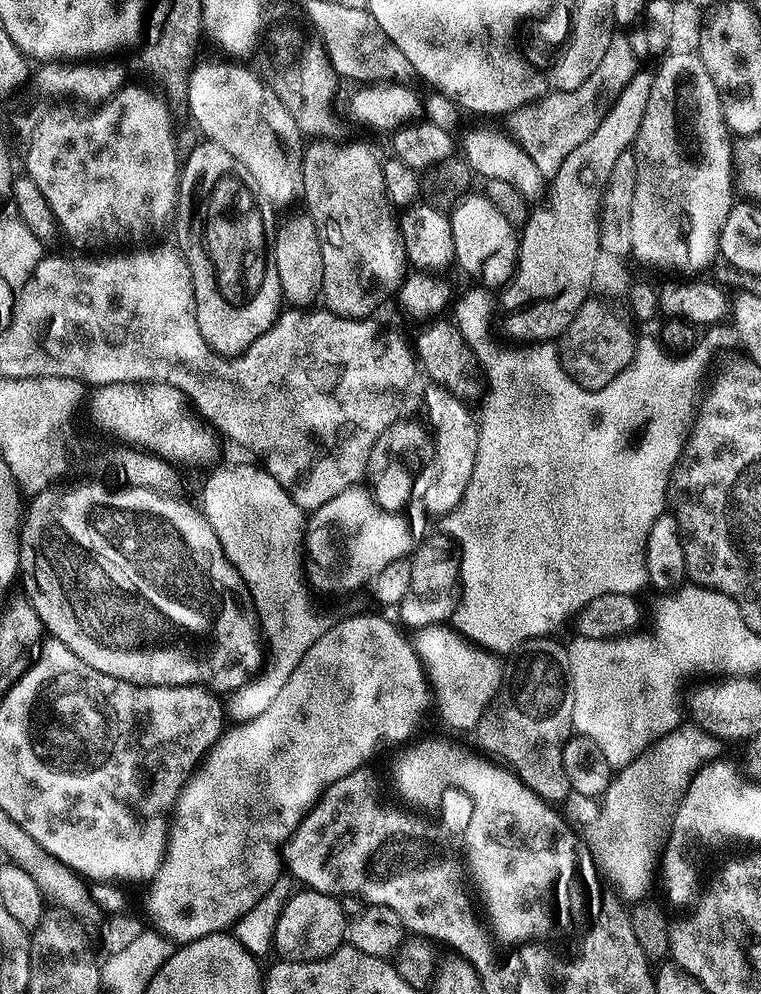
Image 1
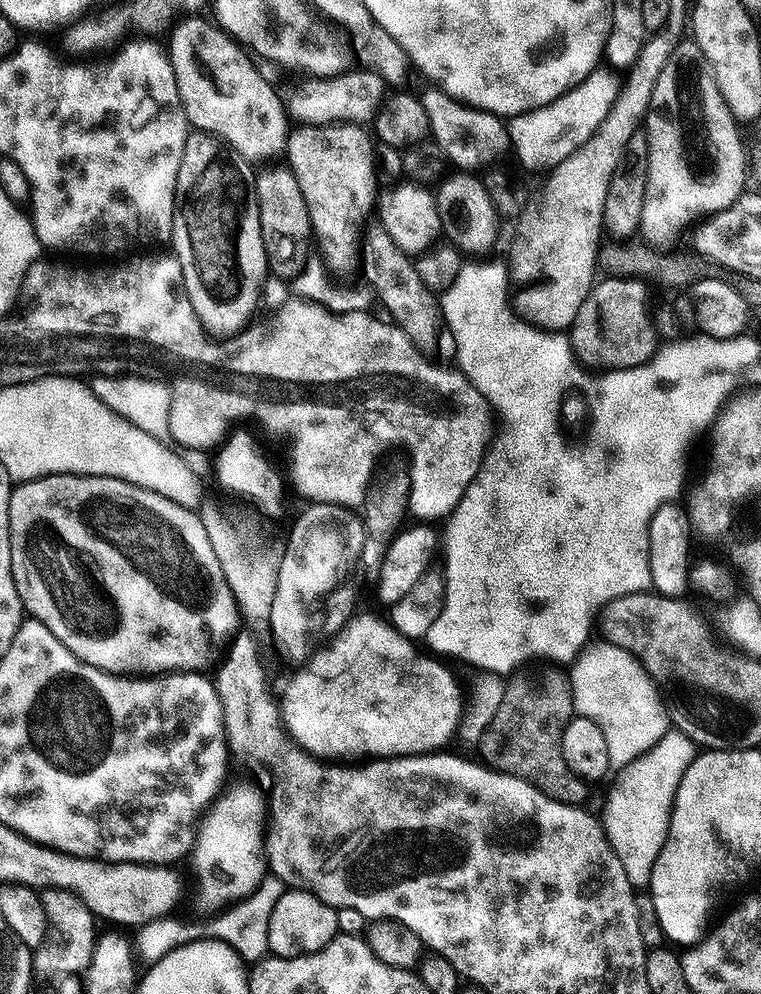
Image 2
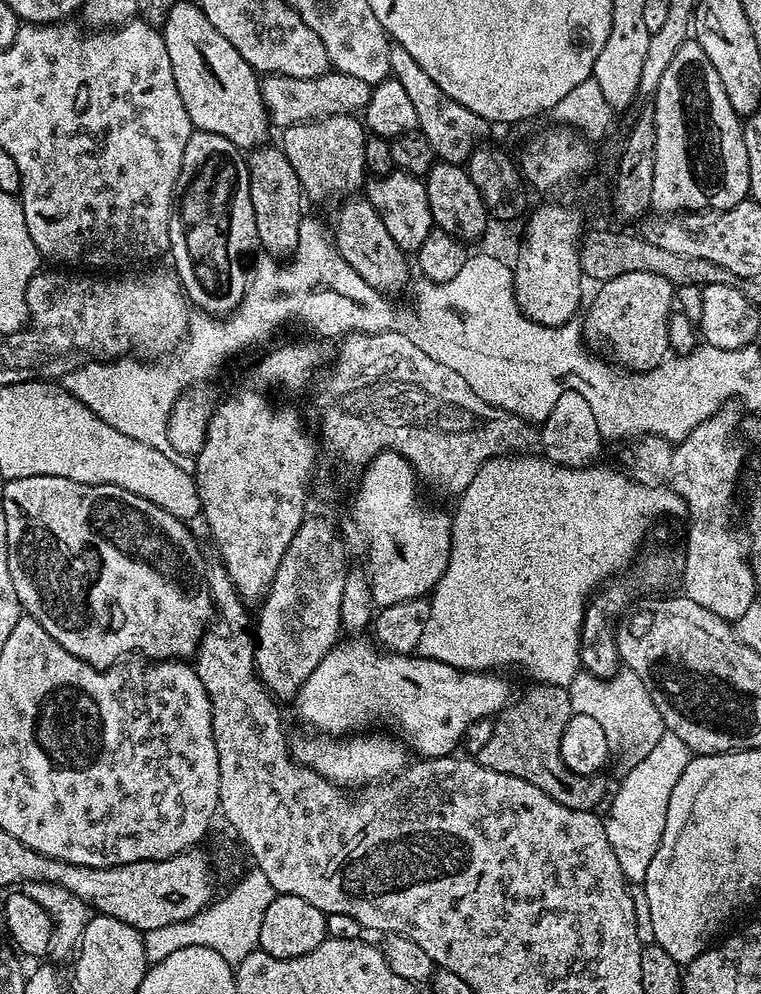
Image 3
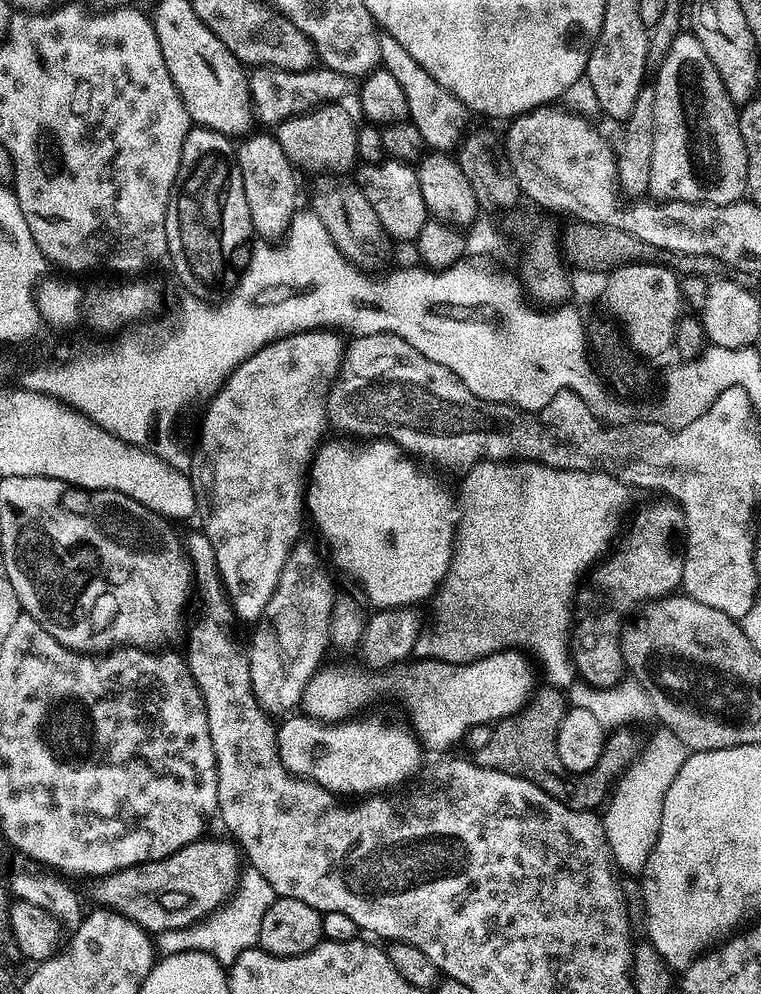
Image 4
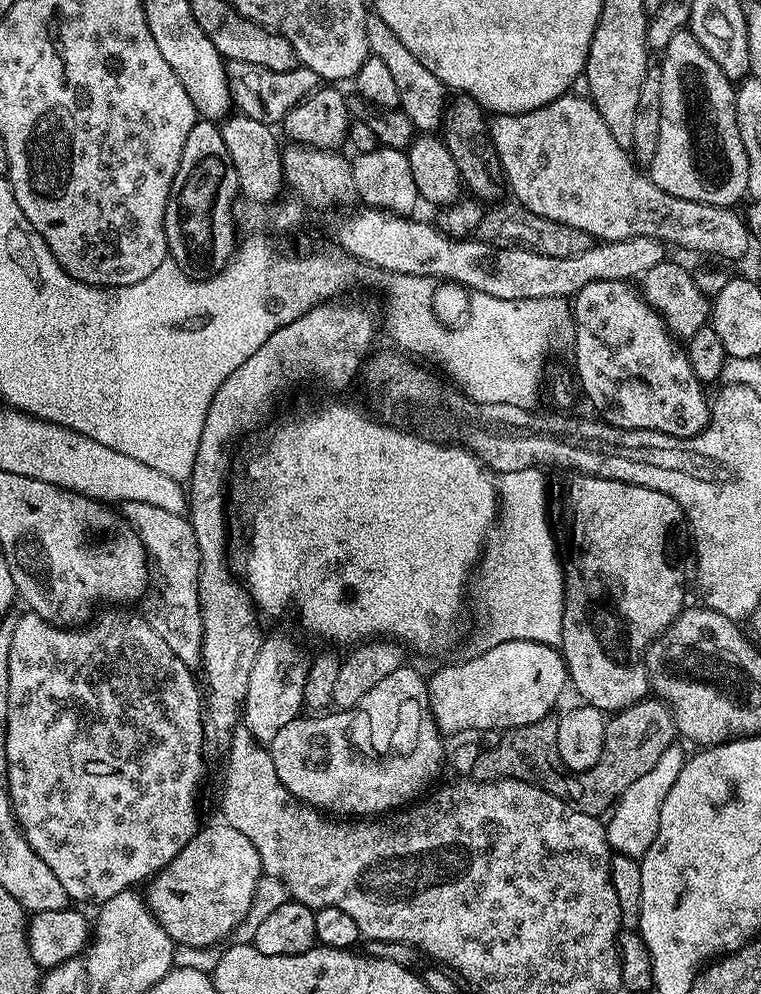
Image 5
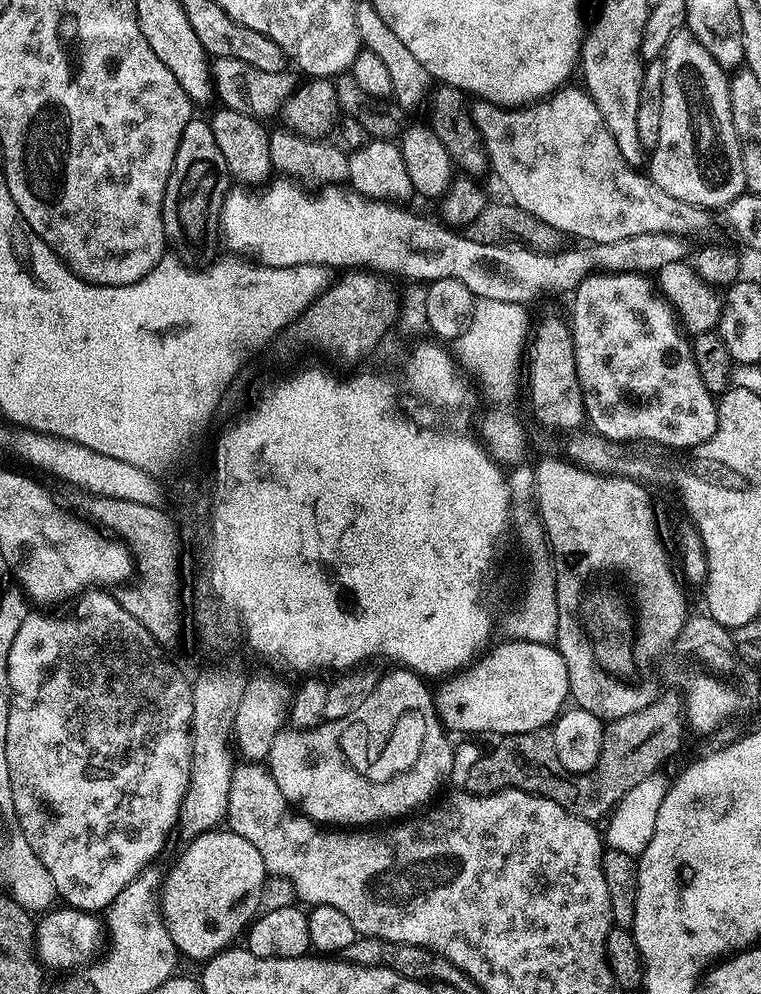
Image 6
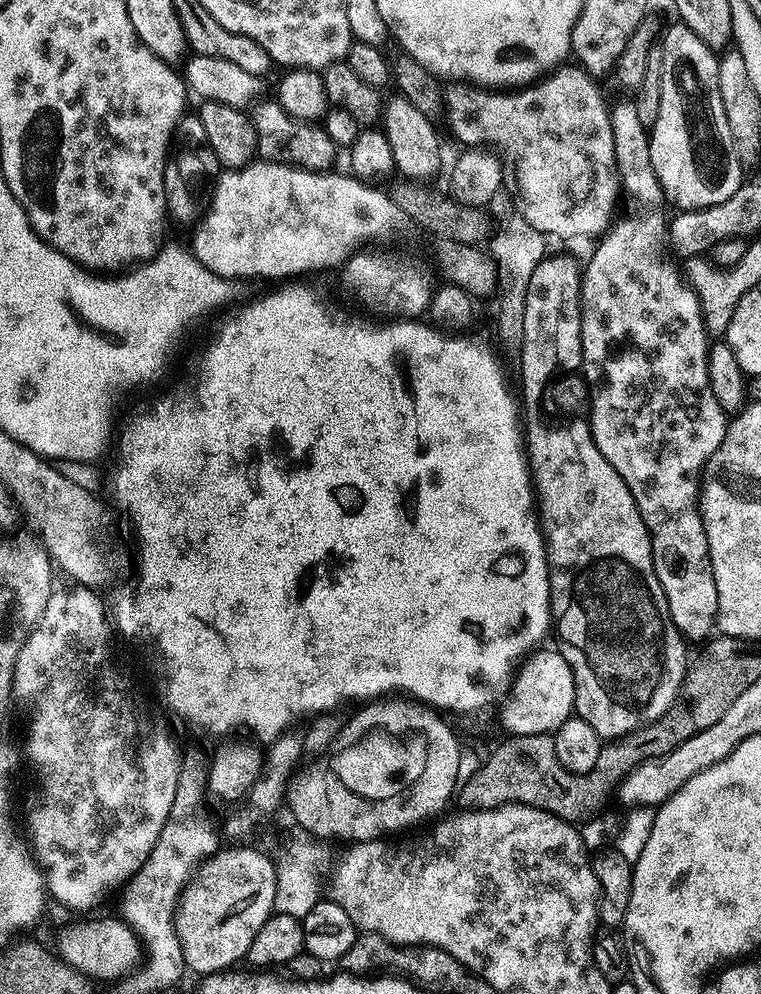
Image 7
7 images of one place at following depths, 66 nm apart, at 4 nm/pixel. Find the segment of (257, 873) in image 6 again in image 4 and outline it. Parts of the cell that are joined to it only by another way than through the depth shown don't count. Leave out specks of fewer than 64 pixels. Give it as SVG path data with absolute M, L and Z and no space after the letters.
M201 838L161 860L124 868L96 888L97 905L121 911L149 934L189 928L211 916L232 896L242 873L242 852L231 839Z

